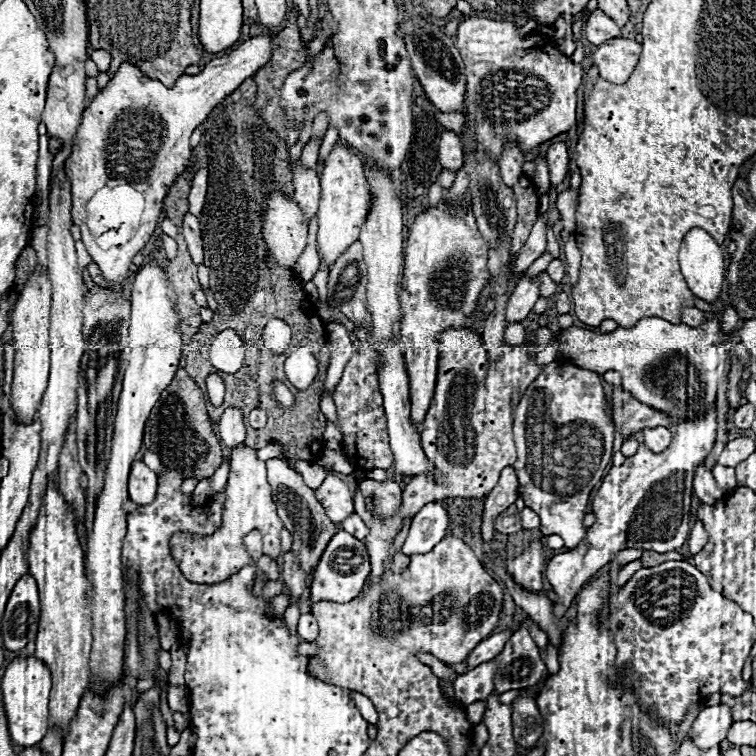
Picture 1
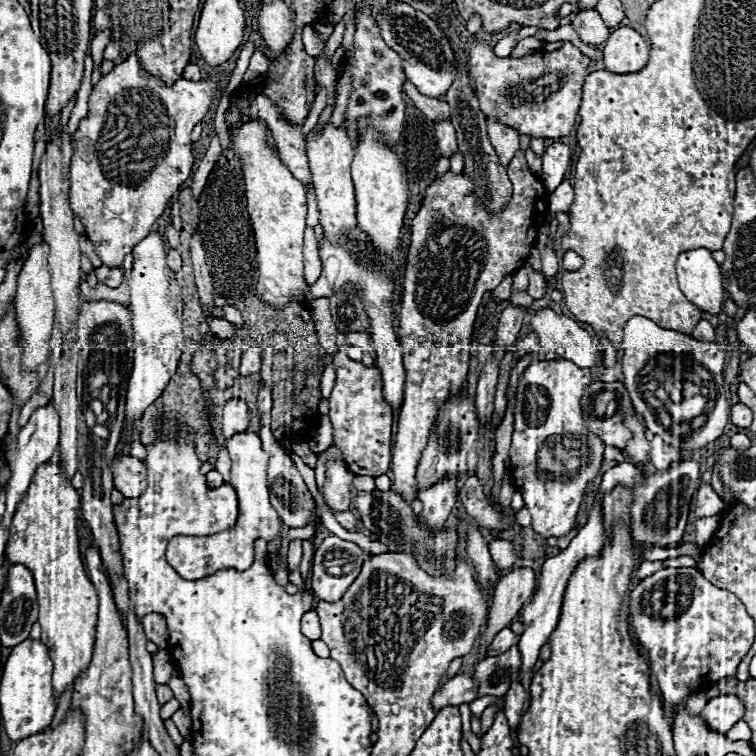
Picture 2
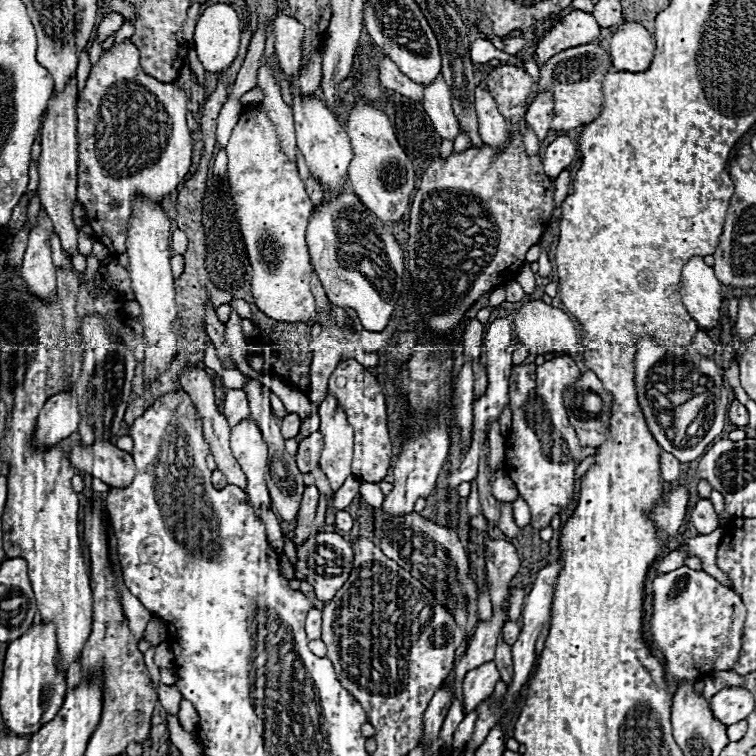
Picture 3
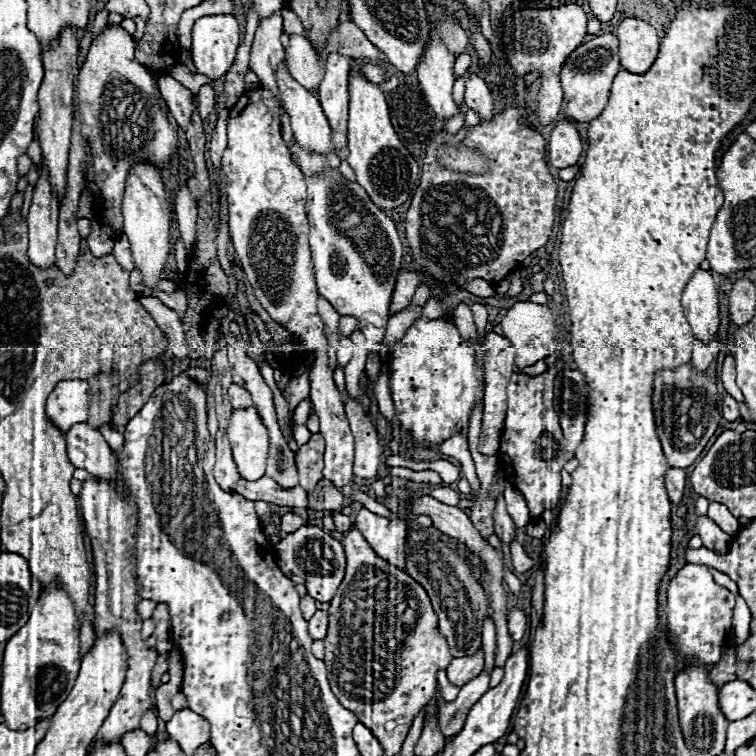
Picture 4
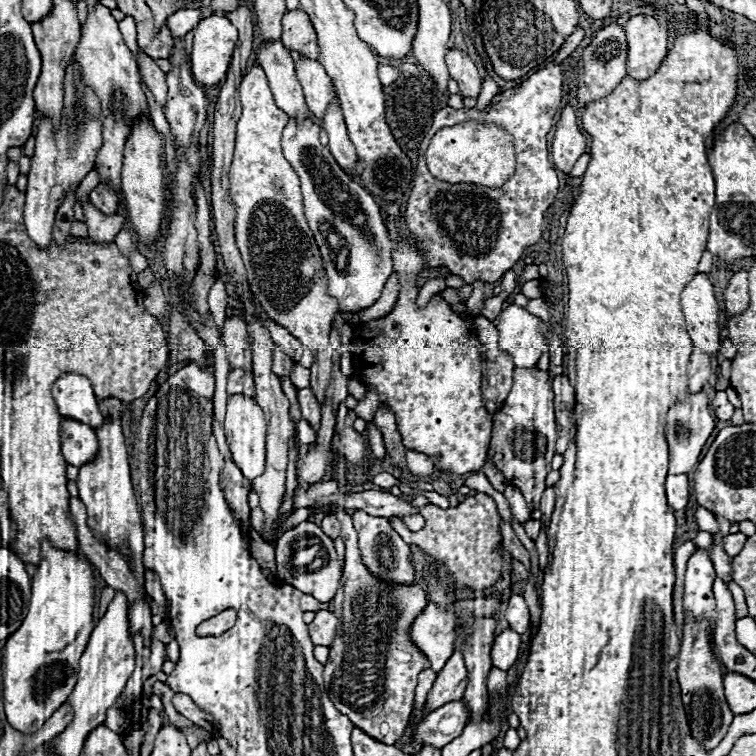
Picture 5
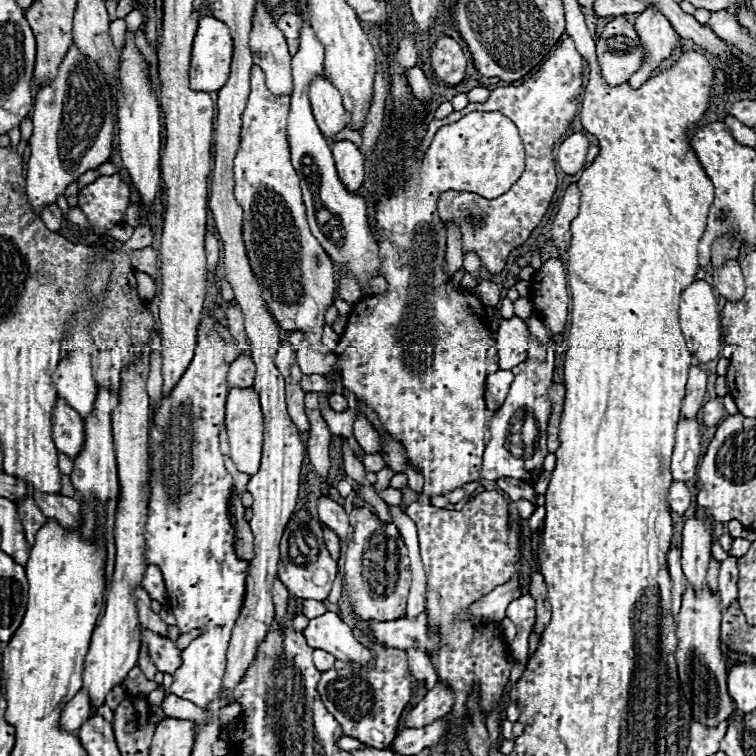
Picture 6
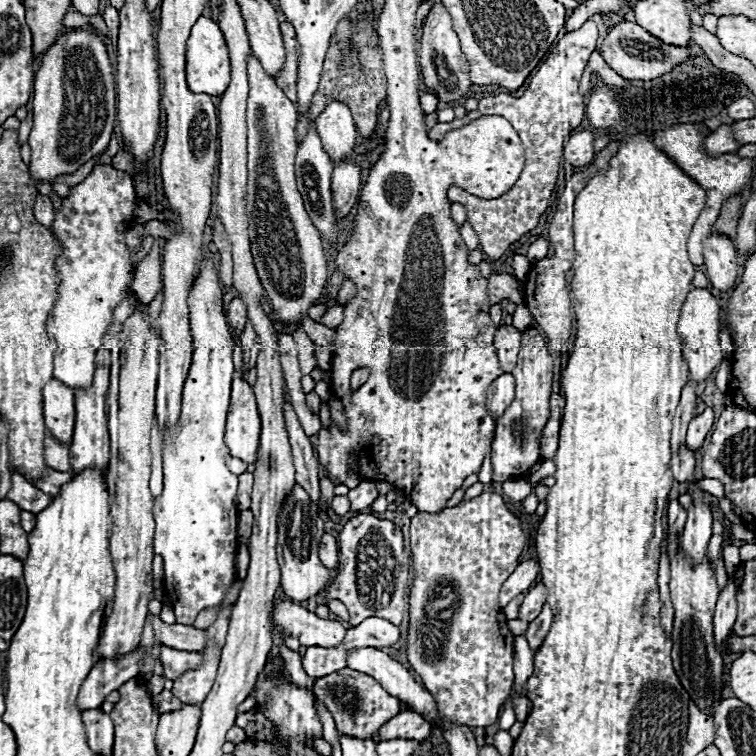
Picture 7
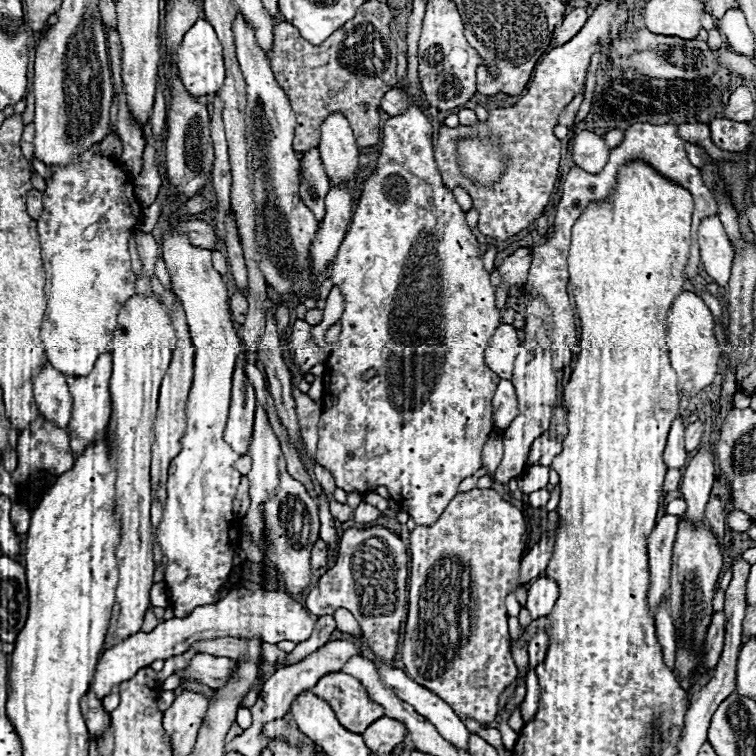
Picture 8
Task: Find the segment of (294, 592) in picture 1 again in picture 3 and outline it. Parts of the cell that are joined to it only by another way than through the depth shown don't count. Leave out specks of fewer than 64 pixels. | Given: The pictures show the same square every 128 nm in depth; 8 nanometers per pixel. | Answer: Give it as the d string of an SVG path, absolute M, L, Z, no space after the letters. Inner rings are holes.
M312 484L312 486L306 486L306 490L304 490L304 498L300 504L298 518L296 518L296 528L294 528L294 536L292 536L292 542L296 546L304 544L306 538L310 536L312 520L316 516L316 506L318 506L318 488Z

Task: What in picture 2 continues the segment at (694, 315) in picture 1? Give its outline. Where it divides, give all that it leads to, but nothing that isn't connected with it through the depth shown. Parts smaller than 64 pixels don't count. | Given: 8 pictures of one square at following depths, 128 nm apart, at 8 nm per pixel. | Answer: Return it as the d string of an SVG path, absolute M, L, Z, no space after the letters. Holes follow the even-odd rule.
M700 320L694 326L694 330L692 330L690 336L698 338L698 340L715 340L715 329L712 328L712 324L708 320Z

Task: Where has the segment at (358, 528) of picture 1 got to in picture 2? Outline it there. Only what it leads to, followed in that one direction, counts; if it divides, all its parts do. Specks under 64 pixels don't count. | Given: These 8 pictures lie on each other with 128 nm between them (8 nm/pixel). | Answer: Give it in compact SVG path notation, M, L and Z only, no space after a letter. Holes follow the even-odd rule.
M346 510L346 512L336 512L336 520L338 520L346 530L356 532L356 524L358 524L358 520L356 520L354 512L350 512L350 510Z

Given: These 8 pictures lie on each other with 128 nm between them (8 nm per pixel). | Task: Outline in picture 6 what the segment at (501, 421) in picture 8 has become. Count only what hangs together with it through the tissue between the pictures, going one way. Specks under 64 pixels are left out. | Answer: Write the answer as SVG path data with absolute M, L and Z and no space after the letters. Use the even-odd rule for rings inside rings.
M498 370L498 372L488 374L488 380L486 380L486 406L488 406L488 410L494 412L502 406L512 380L514 380L514 374L510 370Z

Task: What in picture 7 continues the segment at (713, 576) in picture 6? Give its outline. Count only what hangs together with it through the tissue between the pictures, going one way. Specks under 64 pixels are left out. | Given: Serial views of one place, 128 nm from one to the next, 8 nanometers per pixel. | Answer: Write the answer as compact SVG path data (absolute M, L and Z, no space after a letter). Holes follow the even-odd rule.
M716 518L714 520L714 528L712 528L712 538L710 538L710 544L708 544L708 560L710 562L716 562L722 554L722 522Z

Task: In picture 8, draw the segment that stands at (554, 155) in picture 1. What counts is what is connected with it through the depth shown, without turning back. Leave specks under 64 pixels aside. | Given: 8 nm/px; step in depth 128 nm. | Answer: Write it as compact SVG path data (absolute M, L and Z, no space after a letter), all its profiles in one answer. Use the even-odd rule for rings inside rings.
M582 130L574 138L574 148L572 148L572 158L578 168L586 172L600 172L608 160L608 146L600 136L594 132Z

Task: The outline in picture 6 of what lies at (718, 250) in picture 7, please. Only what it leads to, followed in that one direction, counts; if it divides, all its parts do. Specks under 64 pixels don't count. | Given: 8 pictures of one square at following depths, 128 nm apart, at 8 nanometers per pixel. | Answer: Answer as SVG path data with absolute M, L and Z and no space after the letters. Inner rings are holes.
M728 260L716 274L714 274L714 286L728 302L738 302L744 296L746 284L742 270L736 260Z

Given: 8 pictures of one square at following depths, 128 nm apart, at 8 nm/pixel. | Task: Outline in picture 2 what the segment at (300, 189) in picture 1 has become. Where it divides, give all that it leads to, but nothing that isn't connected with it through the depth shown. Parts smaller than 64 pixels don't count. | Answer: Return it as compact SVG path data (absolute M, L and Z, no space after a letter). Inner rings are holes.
M258 96L256 102L248 108L250 116L260 116L268 122L276 146L278 146L278 154L280 160L288 166L288 170L304 184L312 184L312 172L308 166L308 156L306 156L306 142L302 140L302 132L300 126L290 124L288 120L282 118L282 114L278 112L278 108L266 100L264 96Z

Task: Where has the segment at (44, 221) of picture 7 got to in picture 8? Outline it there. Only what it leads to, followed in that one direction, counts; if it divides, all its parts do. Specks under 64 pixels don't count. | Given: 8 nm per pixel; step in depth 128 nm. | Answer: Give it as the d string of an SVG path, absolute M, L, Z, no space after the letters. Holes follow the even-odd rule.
M30 190L28 192L28 200L26 200L26 206L28 206L28 214L38 220L40 214L44 212L44 204L42 204L42 194L38 190Z

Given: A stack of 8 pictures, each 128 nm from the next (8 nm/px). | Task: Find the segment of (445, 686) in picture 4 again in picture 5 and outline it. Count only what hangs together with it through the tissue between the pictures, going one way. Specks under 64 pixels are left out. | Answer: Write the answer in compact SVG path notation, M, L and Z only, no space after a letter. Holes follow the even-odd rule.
M478 596L478 598L470 598L470 600L460 600L456 602L448 612L442 612L440 608L436 608L434 604L428 604L424 608L424 612L414 620L412 624L412 630L410 630L410 636L414 640L414 644L418 644L418 648L422 648L422 652L426 652L426 656L430 656L430 662L432 662L432 670L438 674L446 660L452 656L454 648L454 640L456 640L456 626L462 624L470 614L476 614L476 616L486 616L486 618L494 618L498 614L498 608L500 608L500 596Z

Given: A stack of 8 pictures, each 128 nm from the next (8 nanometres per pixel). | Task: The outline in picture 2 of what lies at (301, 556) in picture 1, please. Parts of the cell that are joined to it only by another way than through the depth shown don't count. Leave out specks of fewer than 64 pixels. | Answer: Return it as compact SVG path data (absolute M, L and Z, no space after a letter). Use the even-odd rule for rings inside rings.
M260 428L260 440L262 440L262 448L270 454L270 462L268 462L268 488L270 488L270 502L276 508L276 512L280 514L282 522L288 528L302 528L308 526L312 522L312 510L314 510L314 500L312 494L308 492L308 486L304 484L300 472L296 470L294 462L290 460L290 456L278 446L276 438L272 436L270 428Z

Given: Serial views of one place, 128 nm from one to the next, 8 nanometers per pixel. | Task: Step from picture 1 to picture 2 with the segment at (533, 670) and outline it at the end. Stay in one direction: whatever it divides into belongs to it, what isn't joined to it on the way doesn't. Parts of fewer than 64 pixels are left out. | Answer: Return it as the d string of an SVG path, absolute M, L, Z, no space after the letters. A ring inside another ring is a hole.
M516 644L500 656L480 660L474 668L474 678L480 682L478 696L504 696L512 682L522 682L526 676L528 672L522 670L522 654Z

